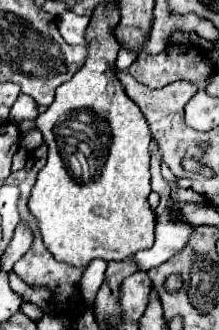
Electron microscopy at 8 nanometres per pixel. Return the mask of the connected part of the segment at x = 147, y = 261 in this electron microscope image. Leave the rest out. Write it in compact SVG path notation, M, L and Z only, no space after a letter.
M164 214L156 218L156 242L152 248L136 252L134 260L140 266L140 270L150 270L166 260L170 260L174 254L178 254L186 240L194 234L194 226L188 222L182 222L174 214Z

